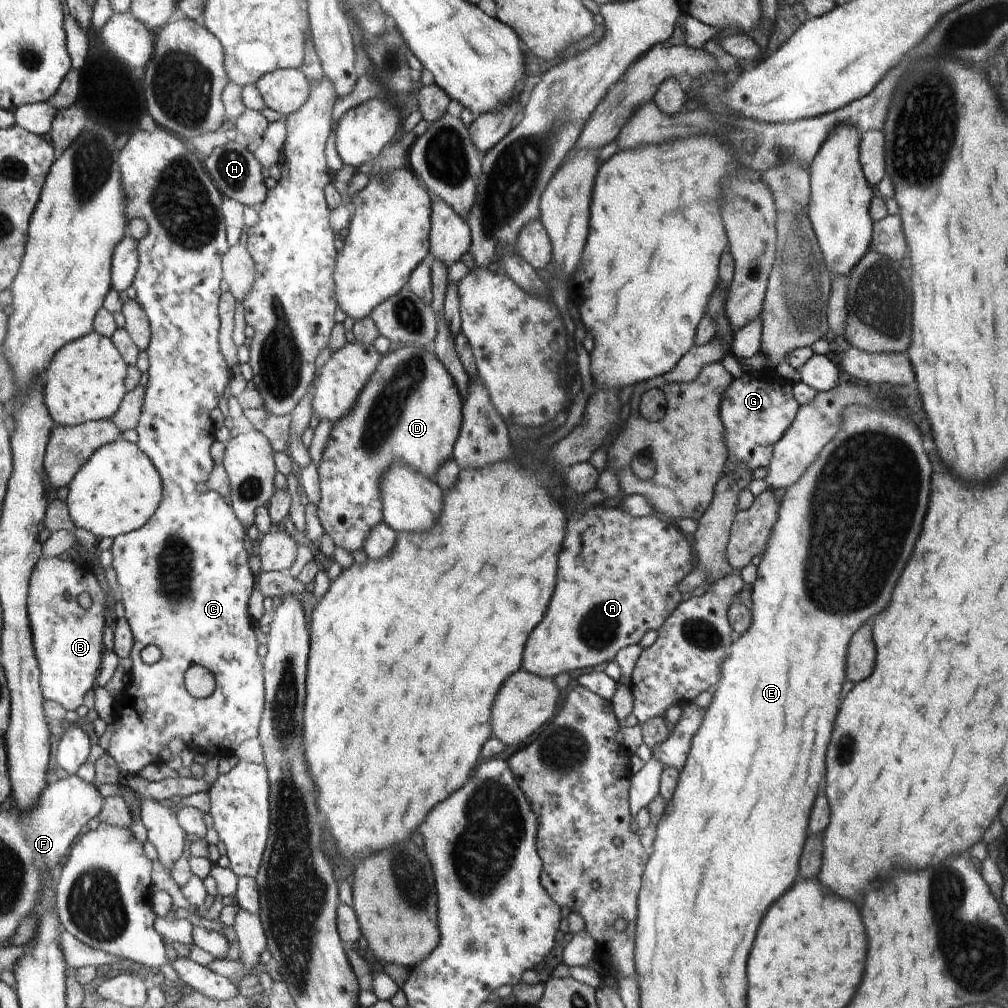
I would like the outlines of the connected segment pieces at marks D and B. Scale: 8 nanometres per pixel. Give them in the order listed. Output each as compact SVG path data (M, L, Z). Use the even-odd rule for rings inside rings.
M408 345L382 356L376 374L366 383L356 407L332 427L321 463L317 466L321 490L317 517L324 534L330 535L336 546L350 553L363 550L373 528L384 522L382 480L386 476L384 472L388 472L394 463L404 463L414 471L434 479L441 464L453 456L454 443L462 426L462 405L462 397L451 374L440 359L425 348Z
M42 557L34 567L29 588L29 617L33 629L33 647L41 665L41 691L46 700L55 700L68 710L76 710L90 688L94 688L94 680L98 676L100 664L102 664L102 630L104 630L104 610L106 610L106 594L98 584L98 578L94 576L94 567L84 572L80 570L78 578L78 566L68 559L59 557ZM82 592L88 592L92 599L89 608L82 608L78 603L78 596Z

